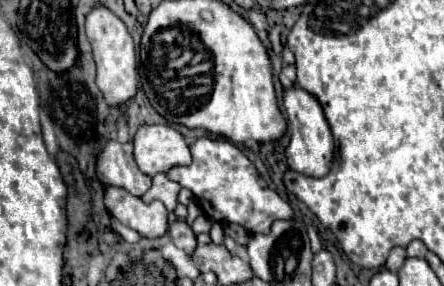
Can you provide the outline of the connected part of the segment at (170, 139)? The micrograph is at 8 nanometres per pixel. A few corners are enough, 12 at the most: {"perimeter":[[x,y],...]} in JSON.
{"perimeter":[[140,126],[134,160],[146,176],[192,162],[172,126]]}

